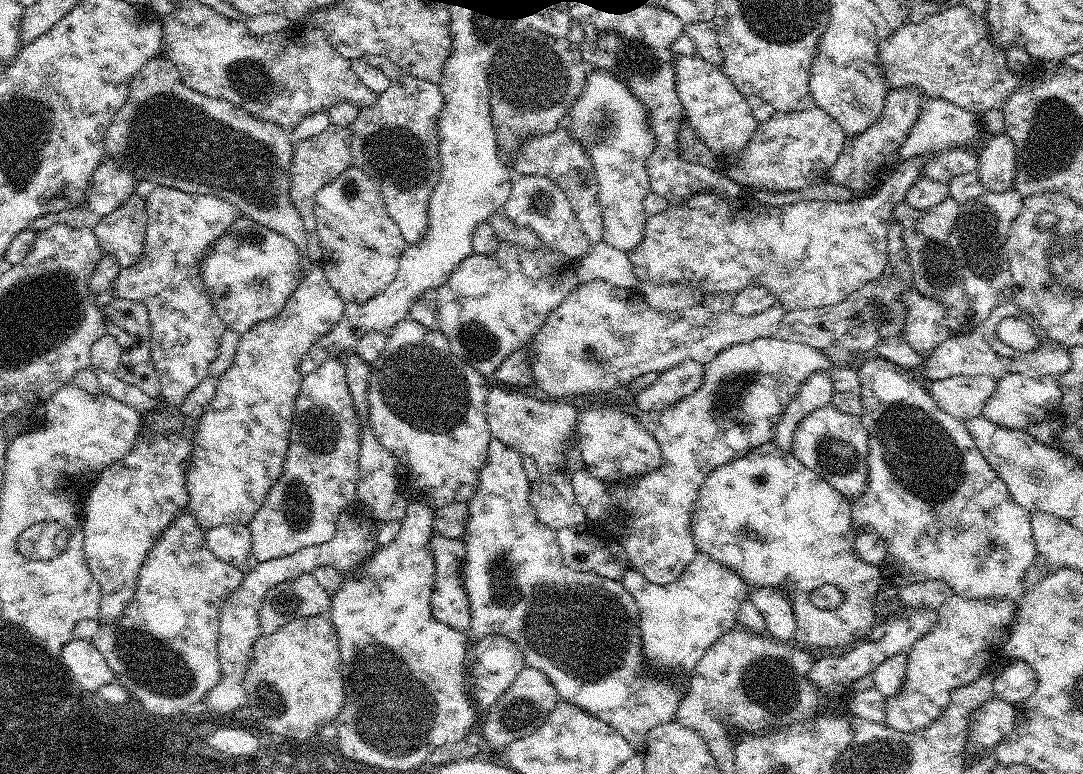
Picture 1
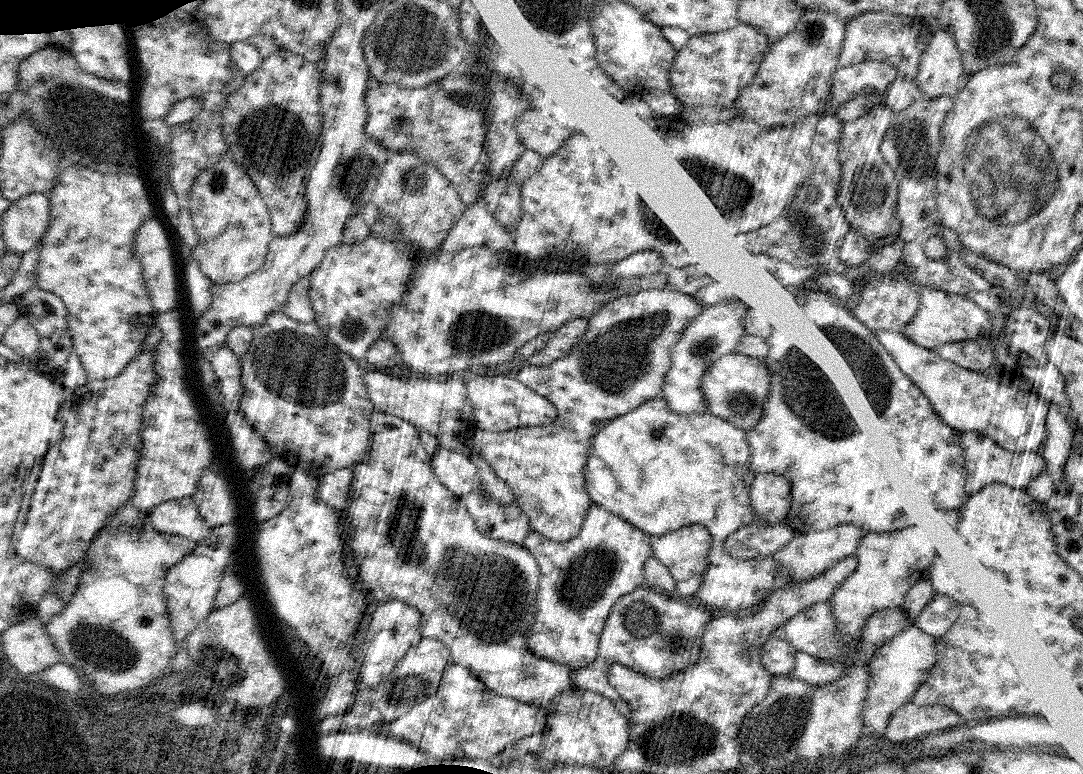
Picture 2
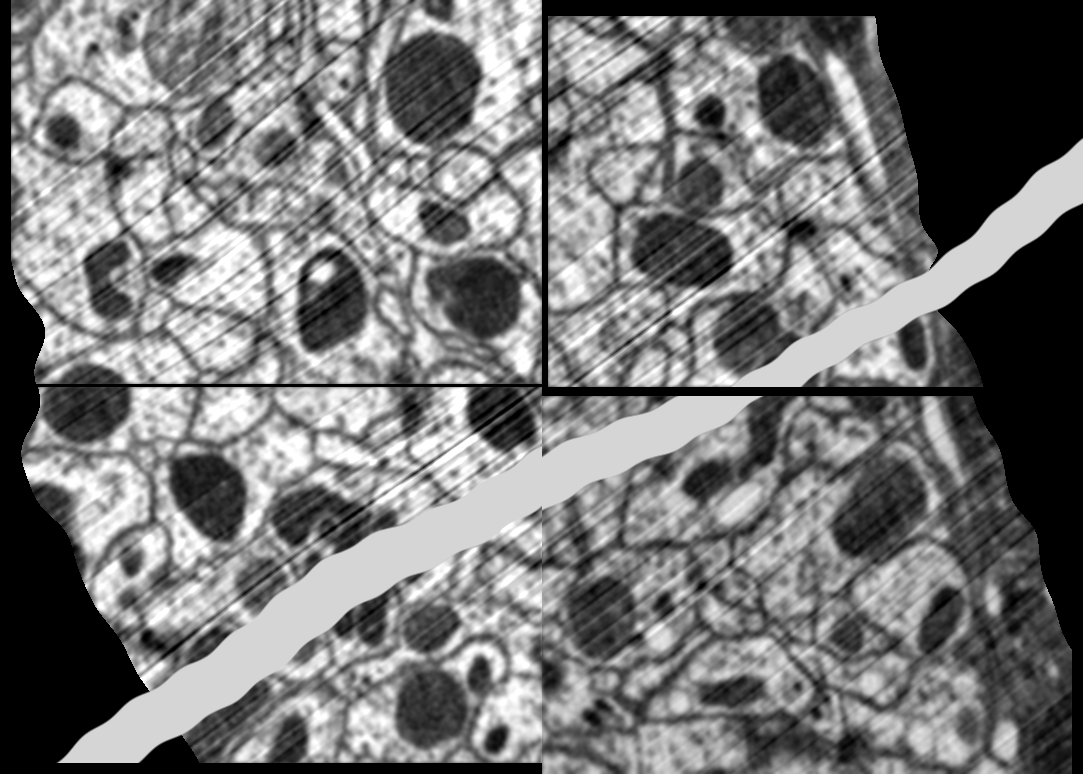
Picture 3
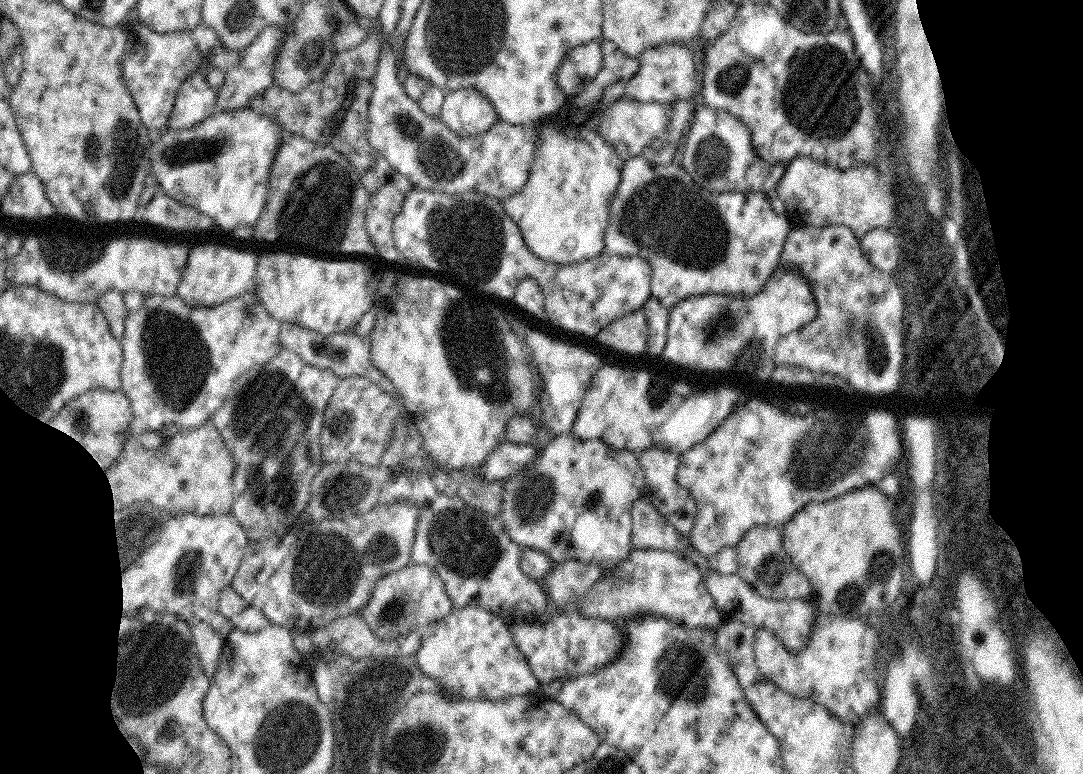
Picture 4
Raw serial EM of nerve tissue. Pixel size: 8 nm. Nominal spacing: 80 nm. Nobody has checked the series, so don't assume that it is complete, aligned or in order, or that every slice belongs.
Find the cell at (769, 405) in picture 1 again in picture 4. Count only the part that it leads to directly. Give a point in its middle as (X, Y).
(465, 239)

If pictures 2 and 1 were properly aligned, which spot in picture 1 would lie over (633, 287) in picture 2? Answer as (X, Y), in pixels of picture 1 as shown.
(744, 330)

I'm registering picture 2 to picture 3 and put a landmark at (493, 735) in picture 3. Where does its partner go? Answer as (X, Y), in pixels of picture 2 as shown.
(226, 196)

